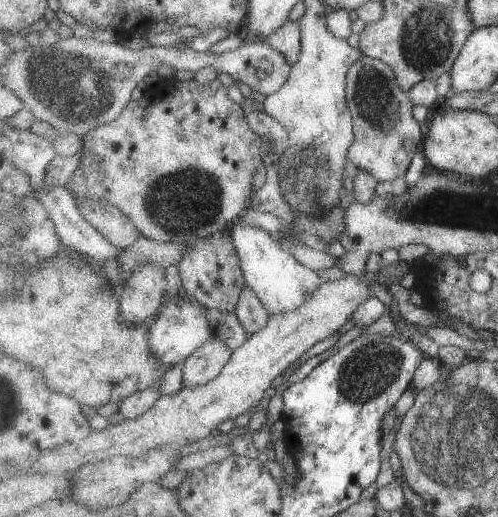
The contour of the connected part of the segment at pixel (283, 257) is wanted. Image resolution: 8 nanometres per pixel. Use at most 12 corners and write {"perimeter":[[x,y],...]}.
{"perimeter":[[230,226],[247,286],[271,315],[323,284],[269,231]]}

